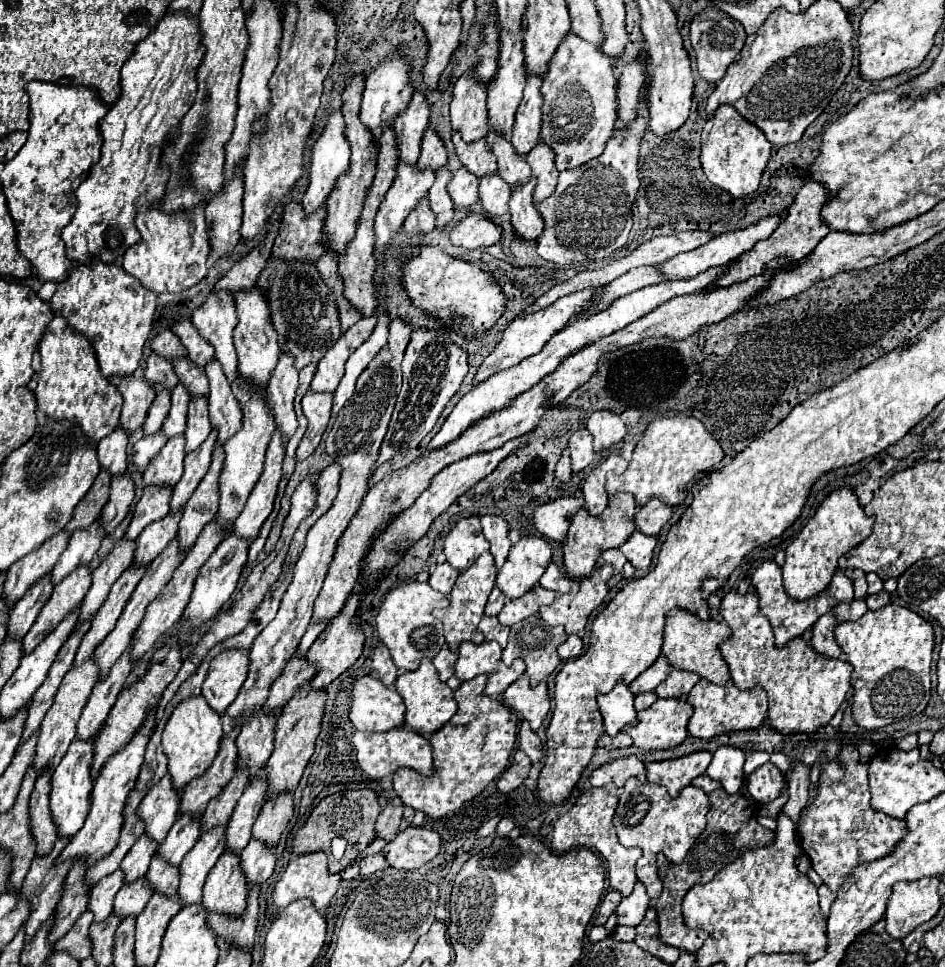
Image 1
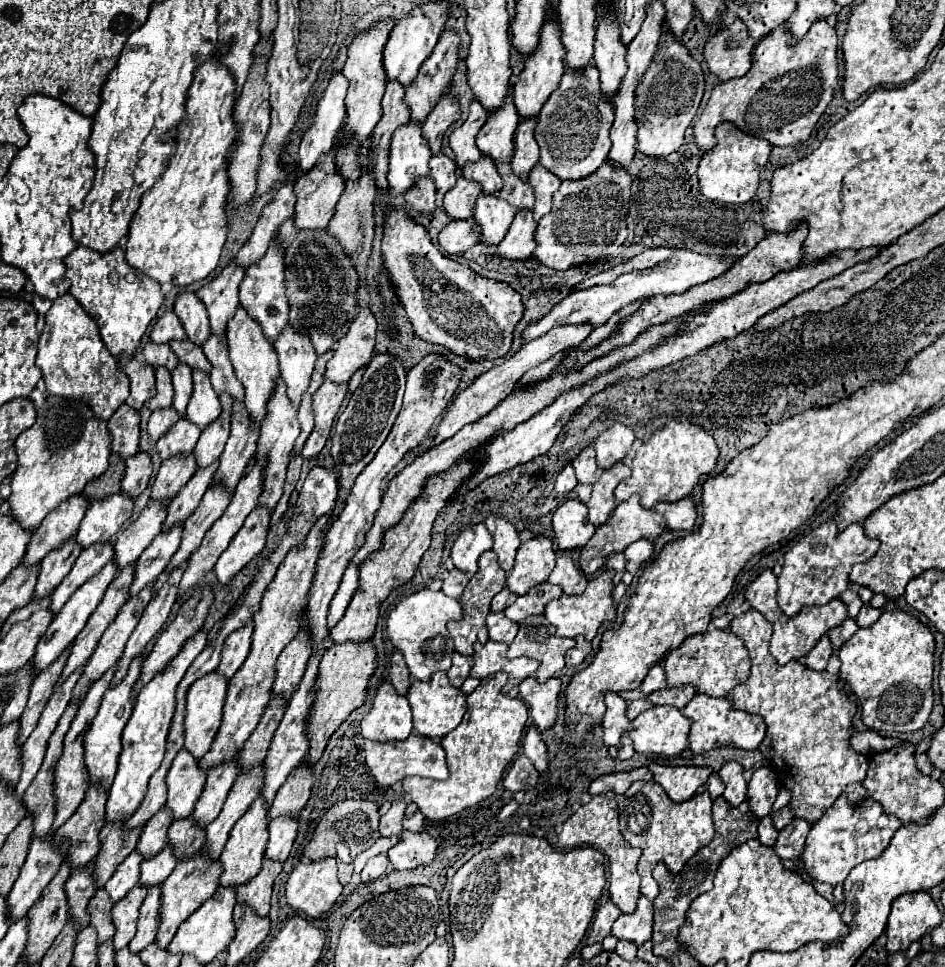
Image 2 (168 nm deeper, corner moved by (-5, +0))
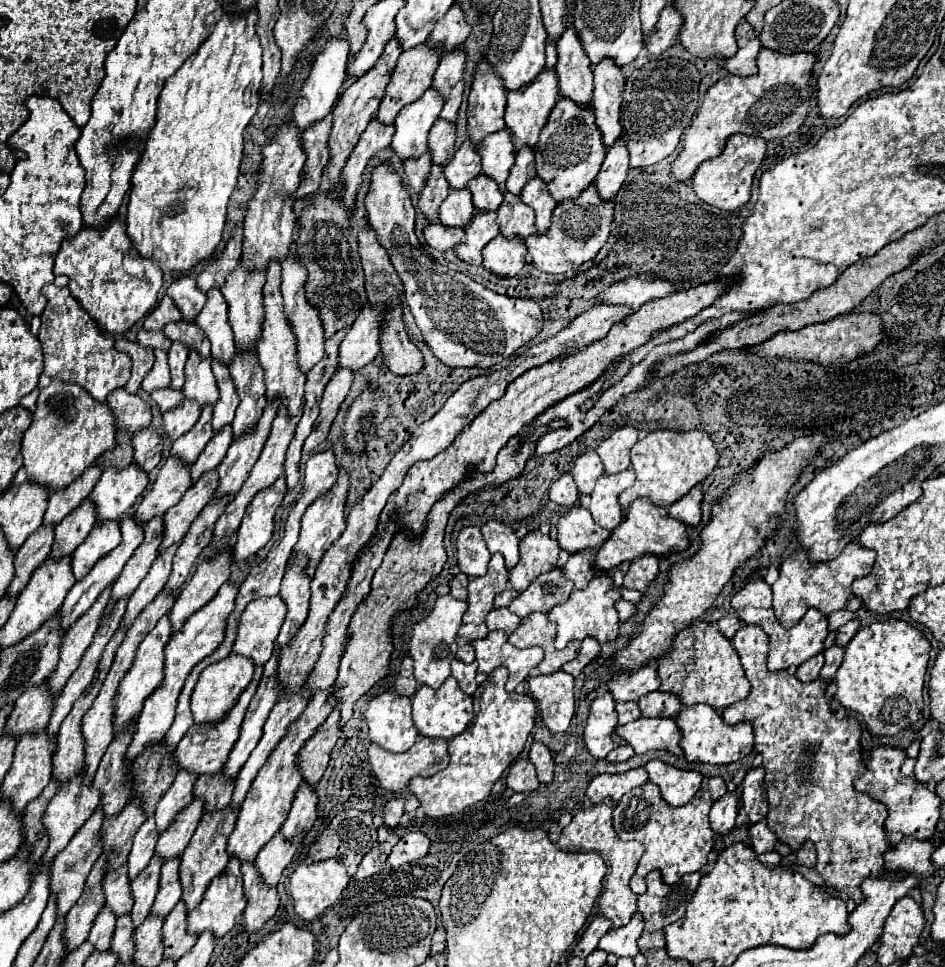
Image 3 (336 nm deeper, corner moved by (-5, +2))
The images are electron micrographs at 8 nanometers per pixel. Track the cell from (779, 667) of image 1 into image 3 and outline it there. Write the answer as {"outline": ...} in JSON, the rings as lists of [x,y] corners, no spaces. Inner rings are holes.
{"outline":[[[744,625],[732,639],[732,645],[740,655],[746,677],[752,683],[752,691],[744,701],[734,703],[726,711],[722,711],[722,719],[728,725],[746,721],[754,729],[754,751],[762,755],[762,767],[766,771],[764,785],[770,801],[770,811],[766,817],[768,827],[792,851],[798,851],[806,841],[814,843],[817,853],[814,870],[826,881],[830,881],[836,889],[846,889],[846,887],[860,889],[862,881],[868,877],[886,877],[888,881],[906,877],[906,873],[890,873],[884,869],[884,855],[886,851],[892,849],[892,843],[884,831],[884,821],[888,817],[886,807],[870,799],[868,795],[854,791],[854,777],[866,771],[860,753],[858,721],[852,717],[844,717],[844,719],[834,717],[834,711],[828,707],[828,699],[826,699],[828,685],[824,681],[818,679],[812,683],[802,683],[788,671],[770,673],[766,669],[768,641],[762,629]]]}

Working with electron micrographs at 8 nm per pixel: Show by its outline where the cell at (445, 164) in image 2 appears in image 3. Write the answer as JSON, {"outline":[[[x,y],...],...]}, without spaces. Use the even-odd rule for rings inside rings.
{"outline":[[[438,119],[432,125],[430,139],[428,139],[432,161],[436,165],[450,163],[450,159],[454,157],[454,151],[456,151],[454,143],[456,143],[456,125],[446,119]]]}

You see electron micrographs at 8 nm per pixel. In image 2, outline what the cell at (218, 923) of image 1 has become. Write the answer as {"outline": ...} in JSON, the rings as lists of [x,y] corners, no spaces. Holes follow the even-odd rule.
{"outline":[[[266,859],[262,871],[250,883],[236,889],[236,901],[240,905],[248,905],[260,917],[266,917],[268,911],[270,911],[272,885],[274,885],[274,879],[280,871],[282,871],[280,863],[274,863],[274,861]]]}

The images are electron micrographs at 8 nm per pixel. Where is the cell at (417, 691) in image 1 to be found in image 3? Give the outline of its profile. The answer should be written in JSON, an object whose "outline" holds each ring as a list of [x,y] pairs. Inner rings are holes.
{"outline":[[[448,677],[440,689],[430,689],[430,687],[422,685],[414,693],[412,705],[414,705],[414,725],[422,737],[452,739],[456,735],[460,735],[474,717],[472,697],[462,693],[462,689],[458,689],[458,683],[454,681],[454,677]]]}

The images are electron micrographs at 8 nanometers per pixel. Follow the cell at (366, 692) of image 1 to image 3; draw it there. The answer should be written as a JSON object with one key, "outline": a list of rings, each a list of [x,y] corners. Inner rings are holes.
{"outline":[[[396,691],[374,697],[368,703],[364,717],[368,721],[370,741],[384,745],[384,749],[408,751],[418,739],[418,731],[412,723],[412,701]]]}

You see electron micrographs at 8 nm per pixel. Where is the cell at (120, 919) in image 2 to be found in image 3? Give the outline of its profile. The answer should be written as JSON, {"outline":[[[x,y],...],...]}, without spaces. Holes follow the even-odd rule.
{"outline":[[[154,855],[148,863],[148,867],[132,879],[132,895],[134,895],[134,907],[130,911],[134,927],[142,925],[142,921],[148,917],[154,897],[158,893],[158,881],[160,881],[160,869],[164,865],[164,859]]]}

